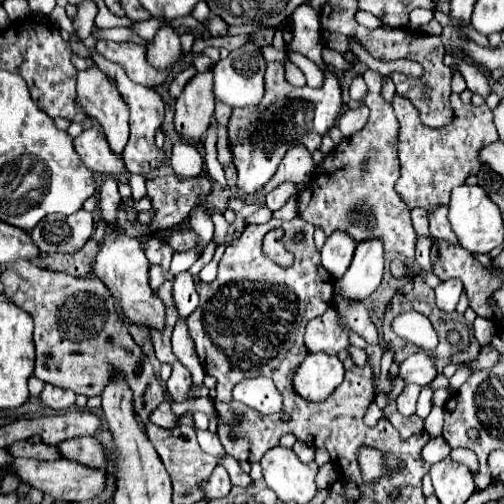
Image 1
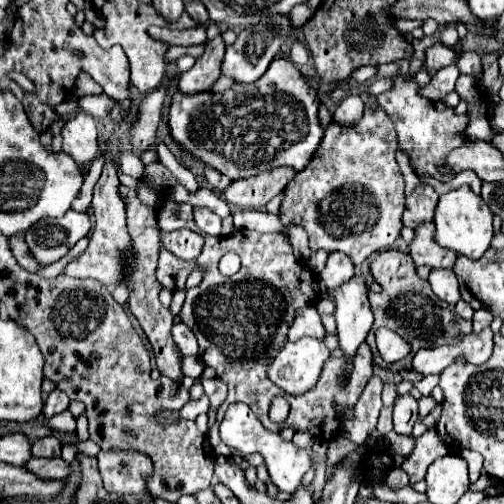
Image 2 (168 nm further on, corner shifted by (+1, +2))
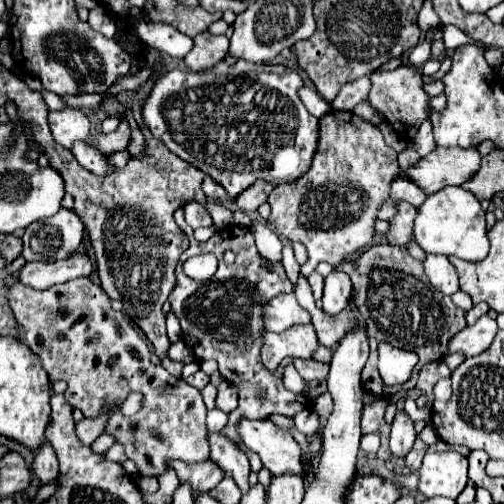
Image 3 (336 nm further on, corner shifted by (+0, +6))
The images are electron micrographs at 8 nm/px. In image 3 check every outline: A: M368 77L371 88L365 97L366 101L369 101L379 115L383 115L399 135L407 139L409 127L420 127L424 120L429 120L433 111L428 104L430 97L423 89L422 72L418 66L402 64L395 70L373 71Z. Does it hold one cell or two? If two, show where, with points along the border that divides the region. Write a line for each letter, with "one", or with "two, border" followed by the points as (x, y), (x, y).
A: one

